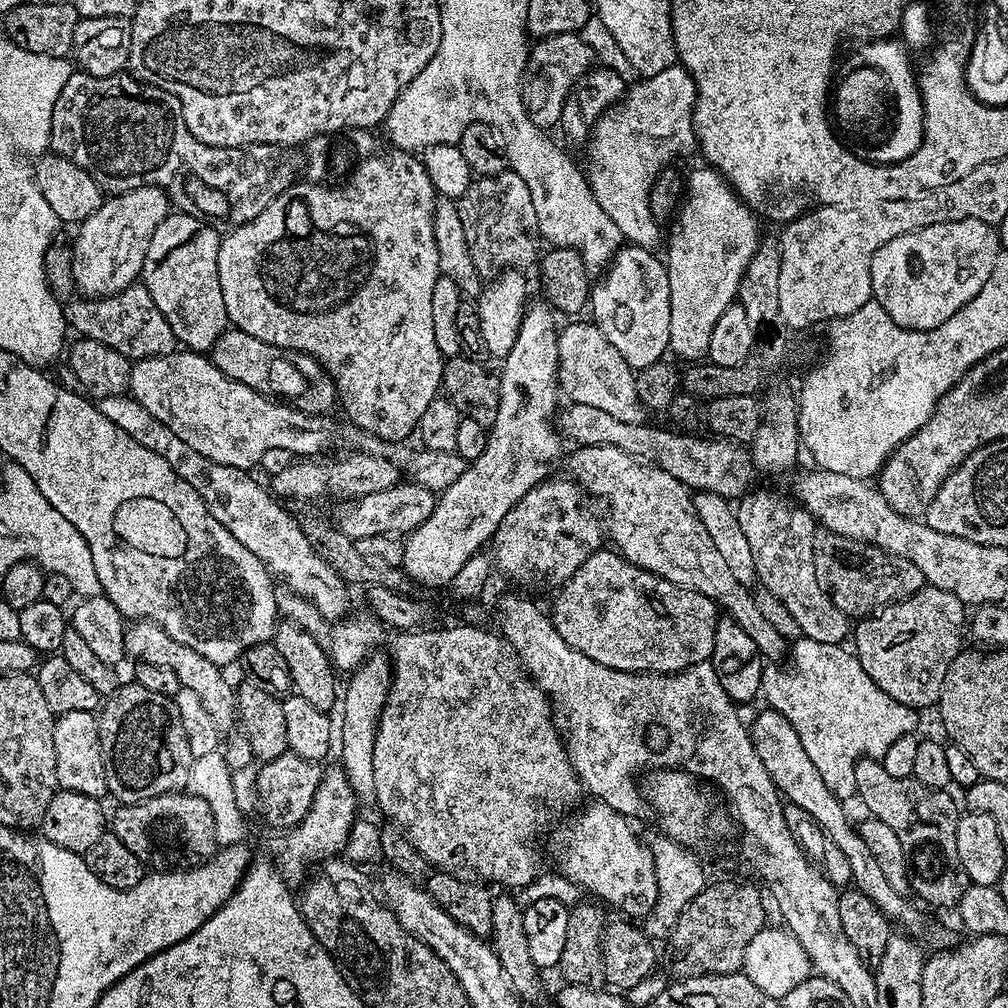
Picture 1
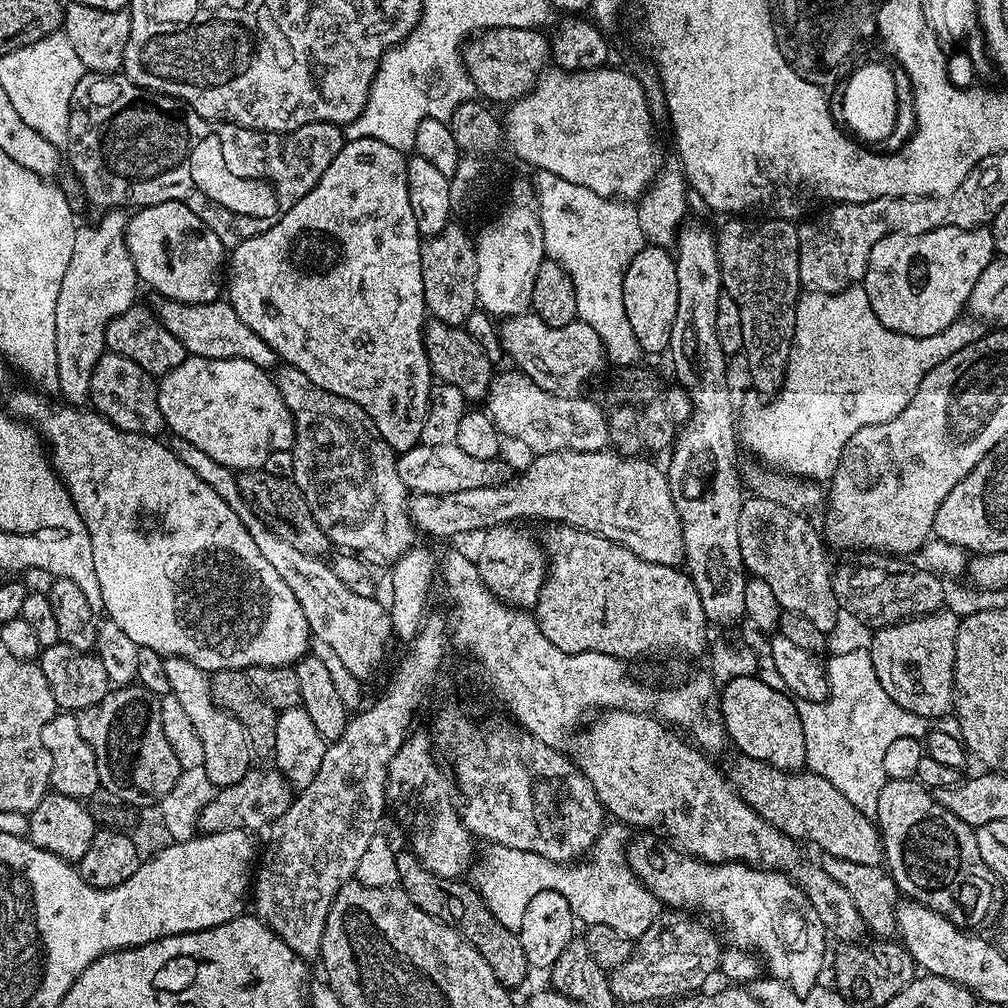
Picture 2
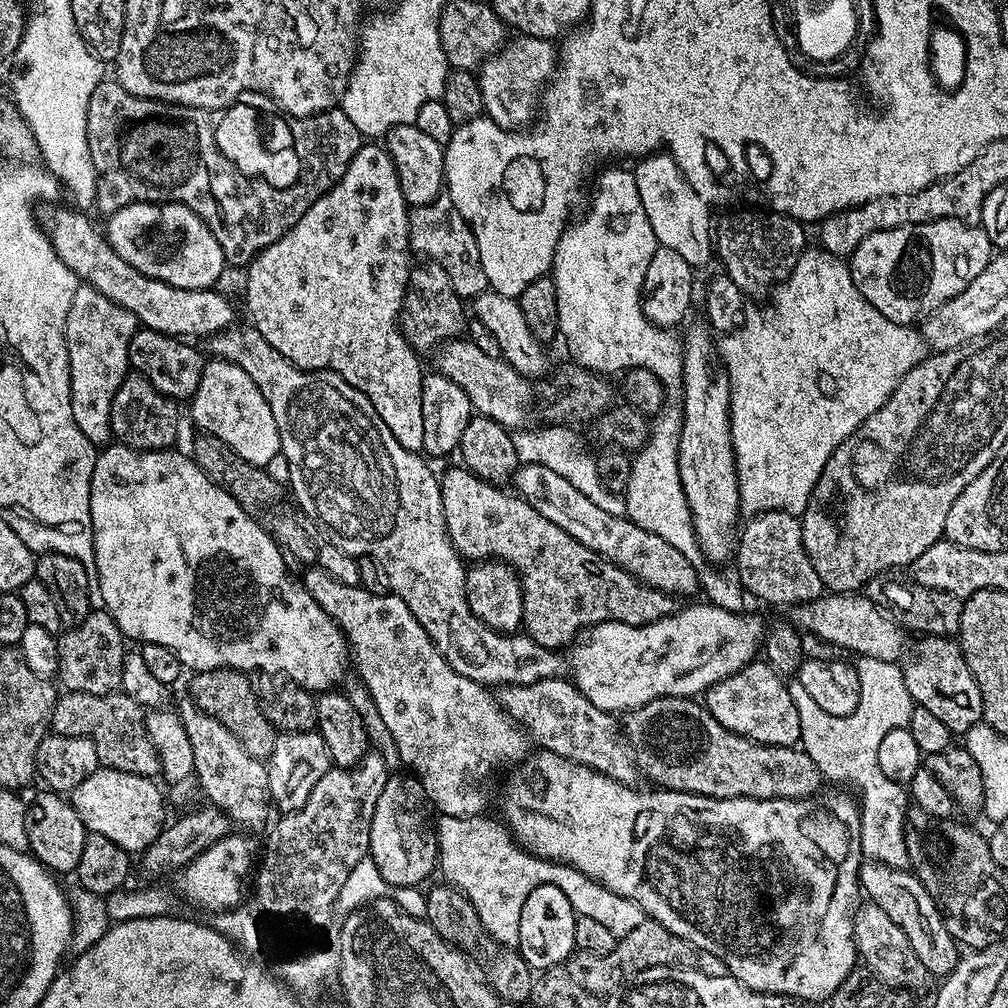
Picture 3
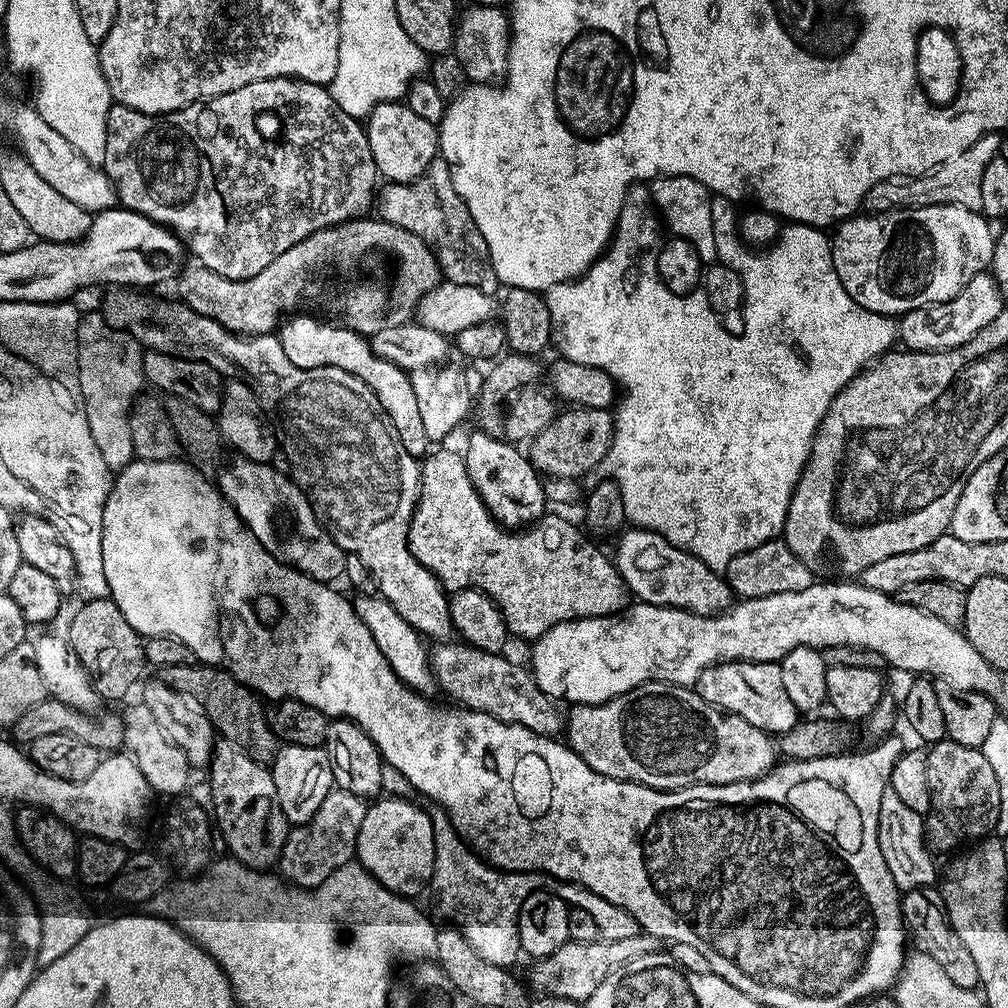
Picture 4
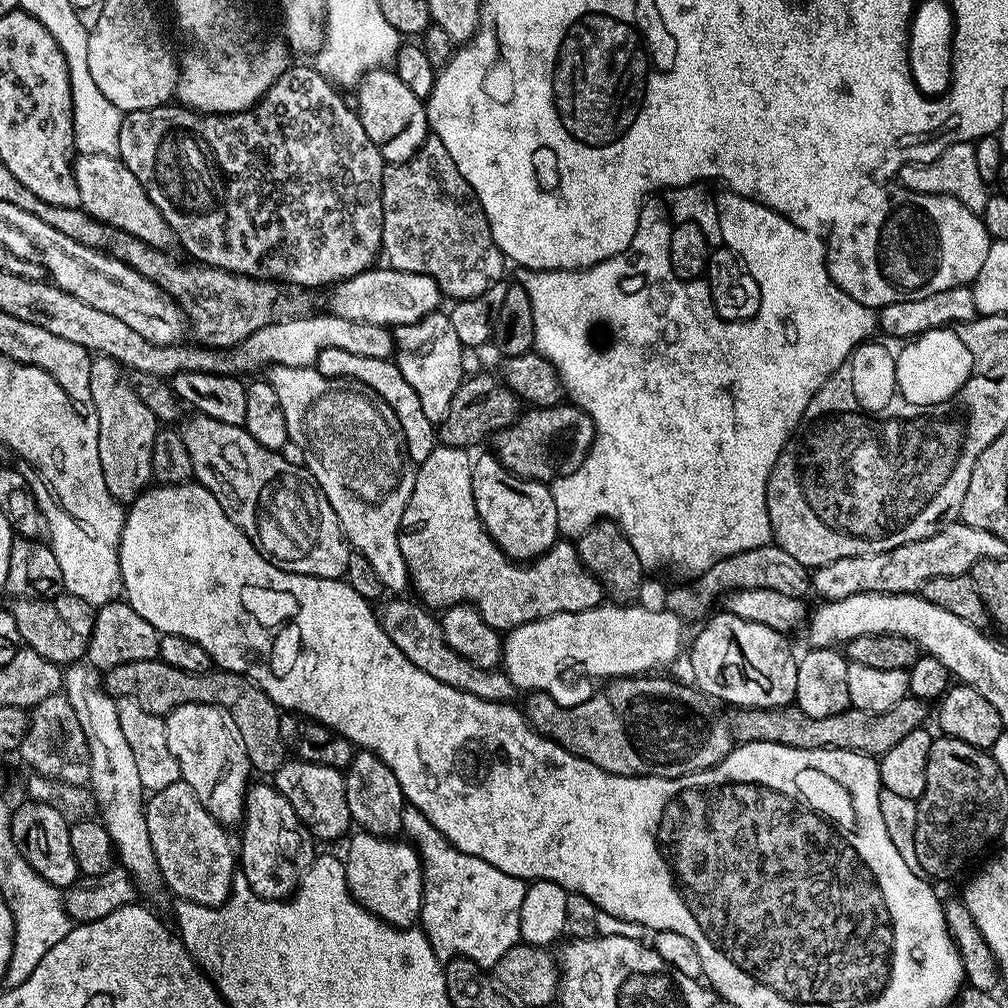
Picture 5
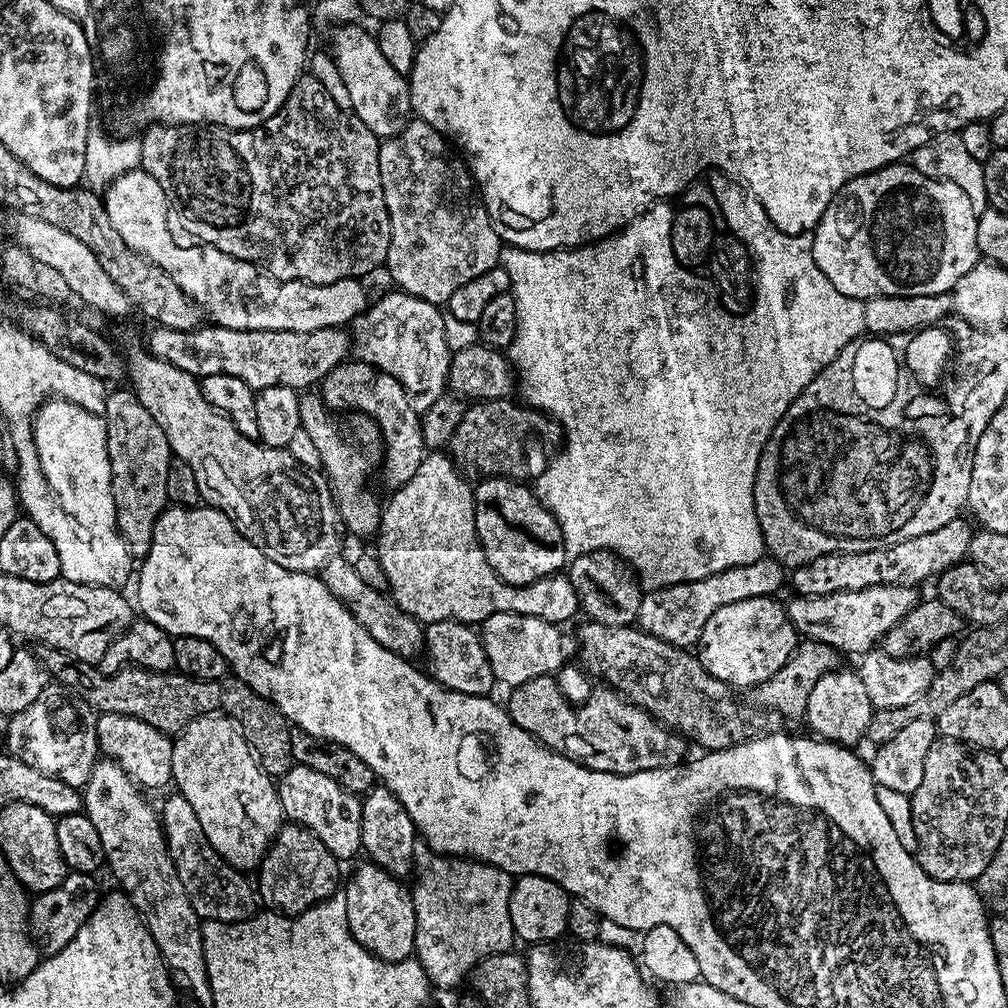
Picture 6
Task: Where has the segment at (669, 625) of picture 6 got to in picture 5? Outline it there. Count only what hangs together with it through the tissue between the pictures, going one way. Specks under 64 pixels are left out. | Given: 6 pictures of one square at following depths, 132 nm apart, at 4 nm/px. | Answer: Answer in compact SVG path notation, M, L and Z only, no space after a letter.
M775 543L764 544L758 550L746 550L734 554L730 558L722 558L710 570L695 577L689 588L676 588L668 596L667 611L675 616L691 622L695 616L703 617L712 603L738 588L761 588L762 590L778 590L778 594L807 597L810 592L810 572L798 562L798 558L790 558L786 550L776 547Z

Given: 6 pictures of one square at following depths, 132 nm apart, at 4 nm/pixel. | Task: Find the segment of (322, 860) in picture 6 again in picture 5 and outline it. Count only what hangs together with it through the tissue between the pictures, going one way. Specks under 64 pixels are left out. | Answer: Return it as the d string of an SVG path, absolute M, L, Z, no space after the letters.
M253 783L244 798L244 818L240 830L238 864L250 890L263 900L289 899L300 885L302 874L318 855L314 837L298 814L294 814L294 806L290 806L290 802L286 802L286 798L271 783Z

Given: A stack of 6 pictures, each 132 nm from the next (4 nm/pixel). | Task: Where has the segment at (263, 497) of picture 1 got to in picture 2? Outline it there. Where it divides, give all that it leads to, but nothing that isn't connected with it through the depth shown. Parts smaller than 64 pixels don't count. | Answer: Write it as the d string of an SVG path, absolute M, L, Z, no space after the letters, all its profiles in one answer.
M173 439L170 447L179 460L186 462L186 466L190 466L190 470L194 470L194 474L198 474L198 478L202 478L206 486L215 490L232 507L234 514L238 514L250 538L254 538L254 546L258 546L262 558L266 558L266 562L270 562L270 566L278 570L278 578L282 578L282 582L286 582L286 586L294 590L294 598L298 598L298 606L302 606L302 614L306 614L309 633L315 639L317 636L324 643L322 645L325 649L333 651L351 674L356 675L361 682L367 681L367 676L383 662L388 643L394 640L389 609L385 605L383 608L379 599L362 598L362 594L351 592L342 582L342 578L334 574L332 567L327 563L324 565L323 559L302 554L302 550L294 550L290 542L282 542L278 534L271 532L252 513L252 508L238 490L237 473L233 469L214 462L210 454L202 454L198 446L185 440Z

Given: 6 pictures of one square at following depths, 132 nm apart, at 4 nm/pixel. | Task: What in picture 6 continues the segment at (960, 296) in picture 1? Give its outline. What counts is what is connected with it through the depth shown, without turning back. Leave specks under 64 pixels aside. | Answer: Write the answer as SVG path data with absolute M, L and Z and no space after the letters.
M908 162L885 164L878 170L846 181L842 190L830 202L830 206L826 206L826 214L822 214L822 218L816 223L810 236L812 260L818 266L818 270L822 274L826 274L826 278L830 278L830 282L834 282L834 287L855 300L866 301L875 296L913 296L914 294L951 292L955 288L958 278L962 278L962 274L966 274L966 270L970 270L981 259L978 250L977 215L974 206L970 206L970 198L966 198L966 193L958 190L958 186L954 186L954 182L926 178L926 174L918 174L918 170L914 170L911 163Z

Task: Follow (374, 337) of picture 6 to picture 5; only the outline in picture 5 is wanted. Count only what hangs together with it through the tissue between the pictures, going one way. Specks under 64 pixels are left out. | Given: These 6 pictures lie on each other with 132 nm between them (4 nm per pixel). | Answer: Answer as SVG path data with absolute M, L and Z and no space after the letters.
M437 310L419 320L417 324L401 324L394 332L394 363L398 370L402 370L402 378L414 386L418 394L418 402L422 402L422 410L430 422L439 426L446 418L446 412L450 409L450 400L454 398L455 391L465 379L462 370L462 350L464 345L458 342L458 334L454 326L450 326L450 318L447 311Z

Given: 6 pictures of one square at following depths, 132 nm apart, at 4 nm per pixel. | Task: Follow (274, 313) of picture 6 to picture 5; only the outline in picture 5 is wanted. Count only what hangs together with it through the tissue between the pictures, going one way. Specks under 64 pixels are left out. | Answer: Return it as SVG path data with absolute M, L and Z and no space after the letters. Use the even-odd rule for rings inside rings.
M80 154L75 157L72 173L78 186L80 207L89 212L95 220L101 220L110 226L126 230L126 234L134 234L142 238L142 242L155 248L171 249L169 247L174 244L171 226L166 222L166 218L162 218L158 206L150 202L138 178L130 174L130 170L119 158L115 155L90 154L85 156ZM373 266L357 276L342 280L331 289L328 304L331 315L350 318L354 322L370 322L385 326L417 324L441 307L440 287L426 274L410 274L387 266Z

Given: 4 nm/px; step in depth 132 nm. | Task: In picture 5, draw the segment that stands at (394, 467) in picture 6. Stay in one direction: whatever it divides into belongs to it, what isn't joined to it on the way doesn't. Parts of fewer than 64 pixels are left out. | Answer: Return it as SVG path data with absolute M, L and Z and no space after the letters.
M326 348L318 354L314 365L322 374L330 378L346 378L362 382L362 386L370 386L374 394L378 394L394 410L401 426L406 426L408 437L408 455L413 457L417 465L426 462L430 454L438 447L437 425L426 418L422 410L422 402L418 402L418 394L406 378L402 378L402 370L392 360L379 360L378 358L362 358L358 354L349 354L346 350L334 350Z

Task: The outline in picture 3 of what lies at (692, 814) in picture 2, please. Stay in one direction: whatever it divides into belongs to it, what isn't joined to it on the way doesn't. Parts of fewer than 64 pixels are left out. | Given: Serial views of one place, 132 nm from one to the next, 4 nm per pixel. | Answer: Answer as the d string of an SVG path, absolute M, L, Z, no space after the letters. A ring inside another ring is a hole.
M568 678L539 680L533 684L505 684L499 689L498 701L504 713L515 720L545 752L553 752L575 764L617 780L619 784L635 785L638 777L636 758L628 747L617 717L598 710L590 698L577 690ZM864 902L857 907L851 934L856 942L859 959L866 965L868 971L873 972L891 988L917 990L916 988L922 987L930 980L930 973L926 966L922 966L918 954L914 954L914 946L910 946L906 934L902 934L900 927L890 922L890 918L886 918L886 910L882 910L877 904Z

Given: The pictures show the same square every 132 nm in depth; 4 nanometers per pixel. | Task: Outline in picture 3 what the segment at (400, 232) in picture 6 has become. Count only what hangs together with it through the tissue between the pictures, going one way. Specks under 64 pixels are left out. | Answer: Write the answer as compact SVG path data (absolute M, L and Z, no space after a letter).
M441 194L429 204L417 204L409 211L408 243L415 255L417 252L420 256L428 256L424 258L446 270L456 292L463 293L464 284L472 284L468 288L469 297L472 298L489 291L486 270L482 270L482 258L478 254L472 227L462 218L462 214L458 214L447 194Z

